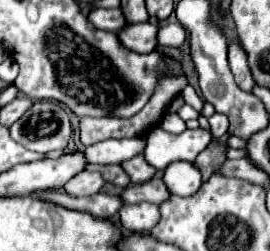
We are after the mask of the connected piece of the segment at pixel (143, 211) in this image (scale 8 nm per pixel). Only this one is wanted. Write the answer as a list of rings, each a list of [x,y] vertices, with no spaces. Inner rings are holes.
[[[149,202],[133,204],[133,206],[123,206],[119,210],[119,218],[123,228],[129,232],[141,232],[141,230],[151,230],[159,222],[159,208]]]

